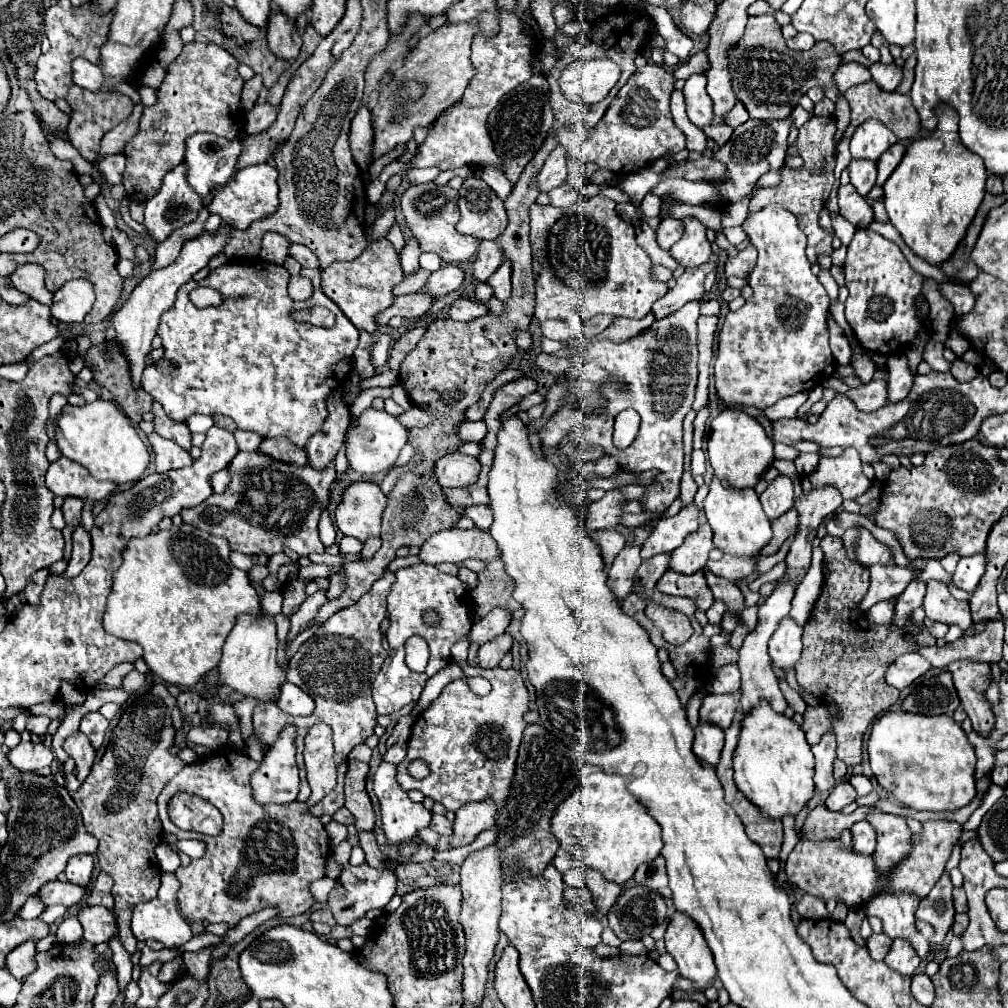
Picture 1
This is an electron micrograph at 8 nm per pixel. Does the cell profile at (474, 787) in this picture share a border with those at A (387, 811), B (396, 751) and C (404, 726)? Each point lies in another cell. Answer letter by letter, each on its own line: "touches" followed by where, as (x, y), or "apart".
A: touches (397, 780)
B: touches (405, 753)
C: touches (411, 730)

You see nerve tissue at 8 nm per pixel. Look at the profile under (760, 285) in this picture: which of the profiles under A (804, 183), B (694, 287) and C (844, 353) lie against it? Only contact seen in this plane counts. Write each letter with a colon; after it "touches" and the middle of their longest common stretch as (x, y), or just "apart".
A: touches (797, 224)
B: apart
C: touches (829, 340)

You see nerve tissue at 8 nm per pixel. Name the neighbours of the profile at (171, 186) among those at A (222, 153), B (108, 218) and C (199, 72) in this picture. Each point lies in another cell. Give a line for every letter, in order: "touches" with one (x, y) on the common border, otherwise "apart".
A: touches (190, 184)
B: apart
C: touches (162, 180)

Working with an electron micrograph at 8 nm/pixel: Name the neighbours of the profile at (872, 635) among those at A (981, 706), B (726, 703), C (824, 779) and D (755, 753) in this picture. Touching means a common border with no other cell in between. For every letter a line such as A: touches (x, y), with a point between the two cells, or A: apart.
A: apart
B: apart
C: touches (835, 739)
D: touches (805, 735)

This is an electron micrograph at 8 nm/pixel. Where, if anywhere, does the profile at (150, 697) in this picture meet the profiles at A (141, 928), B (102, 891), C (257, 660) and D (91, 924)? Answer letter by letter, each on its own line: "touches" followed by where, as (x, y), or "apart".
A: touches (143, 902)
B: touches (111, 889)
C: apart
D: touches (116, 924)

